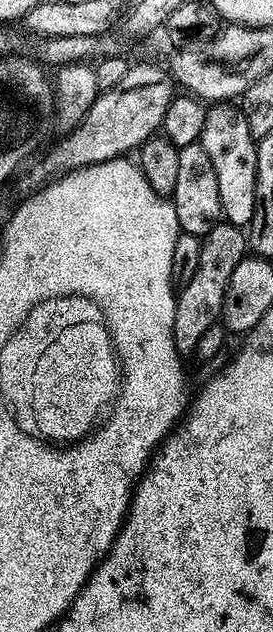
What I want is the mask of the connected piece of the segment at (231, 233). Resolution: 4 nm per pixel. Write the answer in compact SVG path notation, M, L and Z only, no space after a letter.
M220 220L208 234L202 235L201 261L197 264L197 272L193 272L193 280L182 286L175 299L173 340L180 355L187 356L194 352L197 340L201 340L205 331L220 321L225 288L229 288L229 276L233 276L233 268L237 268L237 264L241 264L241 260L248 257L248 254L249 238L242 226Z

